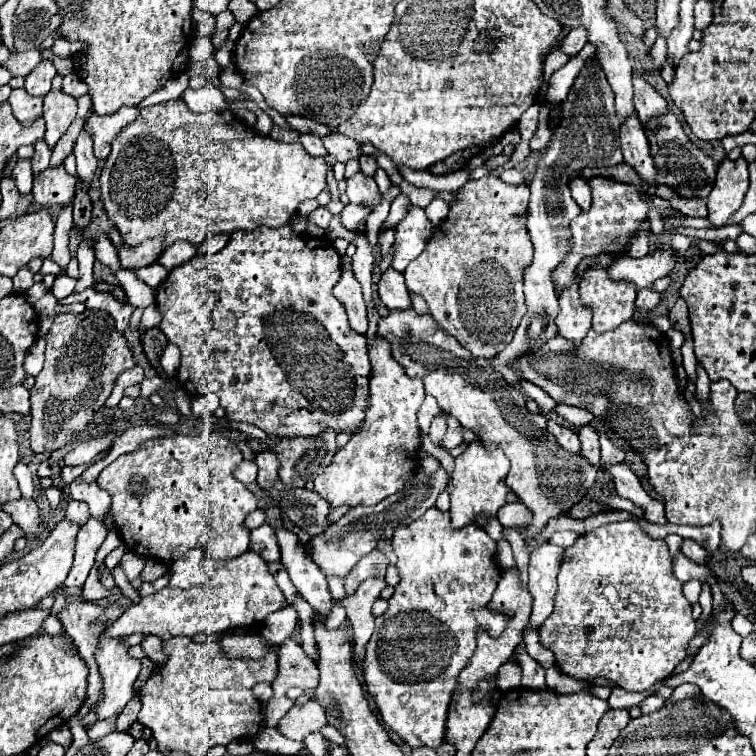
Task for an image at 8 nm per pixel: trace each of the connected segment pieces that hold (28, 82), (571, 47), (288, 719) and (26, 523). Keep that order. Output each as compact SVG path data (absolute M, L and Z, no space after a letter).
M43 59L27 77L25 77L25 89L33 95L45 97L51 91L51 79L55 77L55 67L51 61Z
M577 27L577 29L571 29L571 31L567 33L567 37L561 41L561 49L563 49L569 57L573 57L573 55L577 55L577 53L583 49L585 43L587 43L587 33L585 33L585 29Z
M311 699L305 705L293 705L283 715L277 729L281 735L285 735L293 741L303 741L309 733L315 733L325 725L327 725L325 711Z
M21 497L19 501L9 501L3 505L5 513L13 517L13 523L21 525L27 535L37 535L43 531L43 523L39 519L39 507L31 497Z

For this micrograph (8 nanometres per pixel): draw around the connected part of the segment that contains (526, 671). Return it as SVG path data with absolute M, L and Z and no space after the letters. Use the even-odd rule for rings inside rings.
M521 641L511 657L523 671L523 679L521 679L521 685L527 687L527 689L547 689L545 685L545 679L543 679L543 667L531 657L527 655L527 649L525 649L525 641Z

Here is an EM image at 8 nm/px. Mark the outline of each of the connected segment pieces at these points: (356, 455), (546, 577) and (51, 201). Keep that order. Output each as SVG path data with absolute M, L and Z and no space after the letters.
M375 337L375 345L369 347L369 359L373 371L363 425L349 443L337 451L333 463L315 479L315 491L329 501L331 509L341 505L377 505L391 493L401 491L419 467L421 431L417 425L417 409L425 397L421 379L405 375L401 365L389 355L389 347L381 337Z
M545 543L531 553L529 561L529 591L533 595L533 613L529 619L531 629L547 619L553 609L553 597L557 591L557 573L563 559L563 547Z
M63 165L47 167L33 179L33 201L37 205L69 205L75 197L77 177L69 175Z

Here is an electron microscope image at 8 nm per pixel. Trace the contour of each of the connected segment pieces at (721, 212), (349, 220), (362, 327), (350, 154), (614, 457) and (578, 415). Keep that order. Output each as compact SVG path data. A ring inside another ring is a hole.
M725 157L719 165L715 185L707 201L709 207L707 221L717 227L723 227L727 219L741 207L747 189L749 189L749 163L743 157L739 157L737 161Z
M349 203L349 205L345 205L345 209L341 211L341 221L343 221L343 225L347 227L347 229L355 229L355 225L359 223L359 221L363 221L363 219L367 219L369 217L369 209L367 207L363 207L363 205L353 205L353 203Z
M351 271L343 273L341 281L335 285L335 295L341 299L341 303L347 309L351 329L365 335L367 333L367 307L365 307L361 285Z
M331 131L327 137L321 139L323 141L323 147L327 149L327 153L335 159L335 161L343 161L347 163L349 159L359 159L361 157L361 151L359 151L359 145L357 141L353 141L351 137L345 137L337 131Z
M601 437L601 459L603 461L623 461L625 459L625 451L619 449L617 445L611 443L609 437Z
M559 405L555 409L563 419L567 419L569 423L577 427L582 427L584 423L589 423L595 418L591 415L591 411L579 407L569 407L569 405Z

